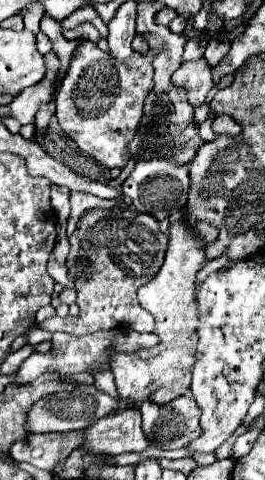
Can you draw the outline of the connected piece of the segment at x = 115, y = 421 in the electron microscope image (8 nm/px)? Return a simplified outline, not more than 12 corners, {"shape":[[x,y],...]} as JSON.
{"shape":[[122,408],[84,428],[94,454],[144,452],[150,438],[138,408]]}

